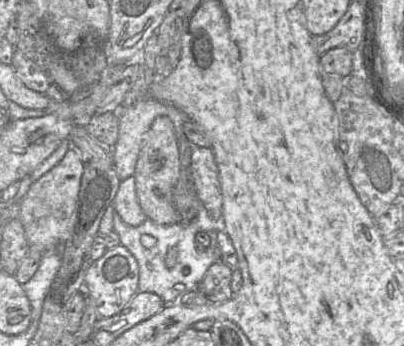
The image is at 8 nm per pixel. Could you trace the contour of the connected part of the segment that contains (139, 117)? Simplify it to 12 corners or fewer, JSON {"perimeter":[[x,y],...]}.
{"perimeter":[[144,97],[113,113],[112,148],[120,181],[134,175],[143,139],[156,117],[172,121],[178,147],[188,118],[174,105]]}

